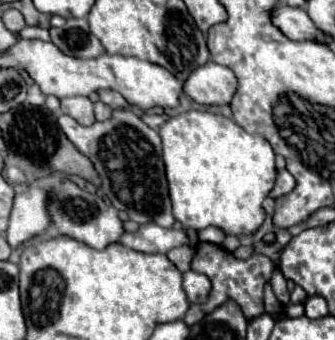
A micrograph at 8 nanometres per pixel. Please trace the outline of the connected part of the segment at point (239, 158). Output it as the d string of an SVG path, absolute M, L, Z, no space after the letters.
M191 110L159 128L173 216L189 230L215 226L225 234L255 234L267 214L263 200L275 186L275 152L267 138L245 132L231 118Z

